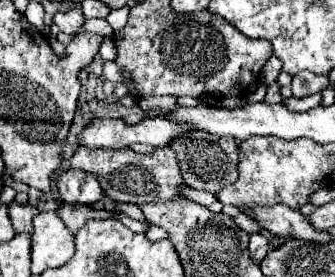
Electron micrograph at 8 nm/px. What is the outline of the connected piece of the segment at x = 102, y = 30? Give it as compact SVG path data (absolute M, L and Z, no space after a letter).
M90 18L90 20L86 20L86 30L88 30L88 32L96 32L96 34L100 34L100 36L110 36L110 34L114 34L114 32L112 32L112 26L108 24L106 18Z

